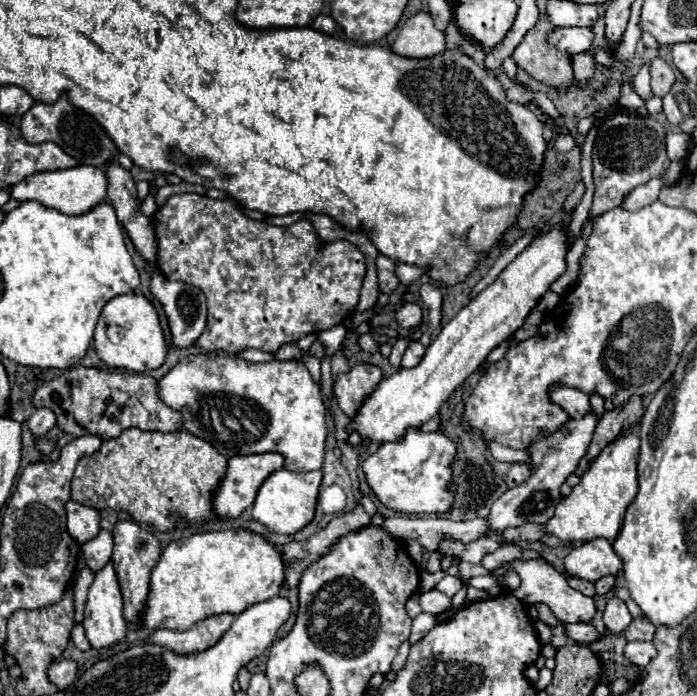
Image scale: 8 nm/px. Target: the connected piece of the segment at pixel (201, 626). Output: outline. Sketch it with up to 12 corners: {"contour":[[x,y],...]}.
{"contour":[[234,615],[198,621],[188,631],[158,629],[150,641],[190,655],[216,645]]}

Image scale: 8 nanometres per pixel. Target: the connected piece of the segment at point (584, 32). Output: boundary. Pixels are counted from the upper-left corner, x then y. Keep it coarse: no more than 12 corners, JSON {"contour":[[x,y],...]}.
{"contour":[[554,27],[546,39],[558,51],[590,49],[592,27]]}

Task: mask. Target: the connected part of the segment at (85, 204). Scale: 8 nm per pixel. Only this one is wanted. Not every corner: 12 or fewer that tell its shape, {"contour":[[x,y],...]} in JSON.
{"contour":[[90,165],[34,173],[10,189],[64,215],[104,201],[106,175]]}

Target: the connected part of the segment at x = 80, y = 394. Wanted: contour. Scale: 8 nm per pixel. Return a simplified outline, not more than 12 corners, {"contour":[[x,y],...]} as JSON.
{"contour":[[72,367],[42,383],[74,437],[114,439],[130,427],[182,431],[158,381]]}

